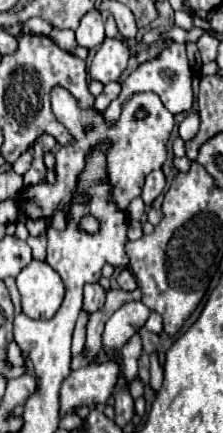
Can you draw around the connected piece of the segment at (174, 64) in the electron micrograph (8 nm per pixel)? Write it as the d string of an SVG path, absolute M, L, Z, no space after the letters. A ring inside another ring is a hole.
M170 43L160 55L158 59L150 59L146 63L142 63L134 73L128 75L128 79L122 83L122 95L112 101L108 105L108 109L104 111L104 117L108 123L114 123L116 117L120 117L120 109L122 109L122 103L132 95L132 93L144 93L144 91L154 91L162 101L164 101L164 107L170 111L170 113L186 113L190 111L192 107L192 73L190 73L190 65L188 65L188 57L186 57L186 49L184 45L178 45L178 43Z

